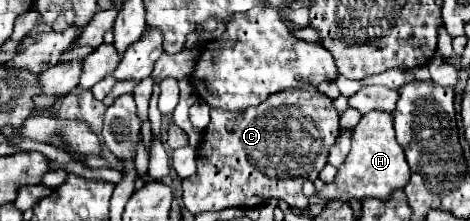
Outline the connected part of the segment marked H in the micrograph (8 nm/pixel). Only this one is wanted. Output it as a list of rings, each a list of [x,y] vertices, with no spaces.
[[[371,112],[361,116],[359,124],[353,128],[353,146],[345,162],[339,166],[337,176],[325,188],[319,190],[321,198],[329,200],[389,200],[391,194],[399,188],[405,188],[409,182],[409,166],[403,154],[403,148],[395,142],[395,130],[391,126],[391,114]]]

